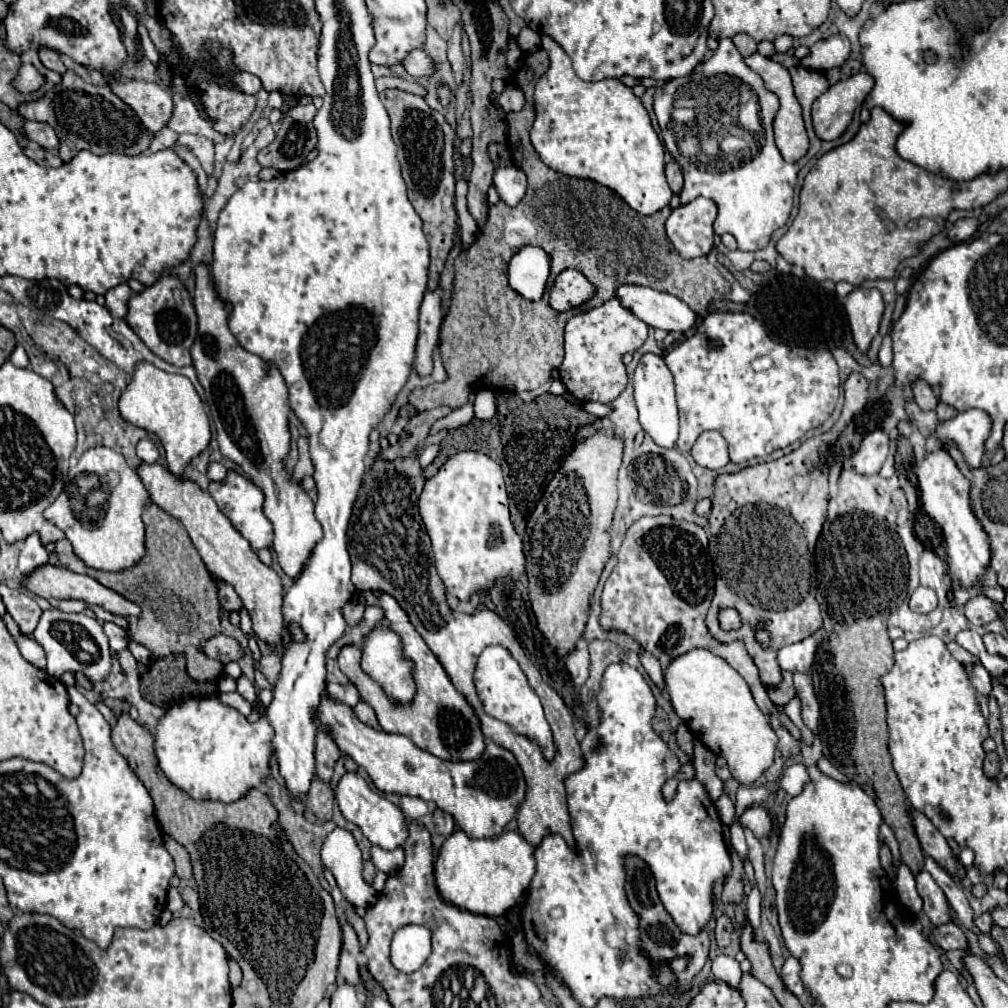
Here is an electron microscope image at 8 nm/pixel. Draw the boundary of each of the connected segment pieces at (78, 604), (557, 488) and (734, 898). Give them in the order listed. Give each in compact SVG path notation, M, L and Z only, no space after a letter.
M58 601L56 607L62 611L68 611L68 613L80 613L80 611L88 609L88 605L82 601Z
M594 433L570 451L562 469L554 473L524 535L524 555L528 565L528 587L538 627L556 649L566 655L582 637L590 599L600 573L610 559L610 523L614 517L618 493L616 475L622 465L624 441L618 435Z
M732 849L730 851L730 857L732 857L732 865L734 865L734 869L732 869L732 873L728 875L728 879L726 879L726 885L724 885L724 893L722 893L722 901L724 903L738 903L738 901L742 901L742 873L744 873L744 867L742 867L742 861L740 861L740 857L736 855L736 851Z

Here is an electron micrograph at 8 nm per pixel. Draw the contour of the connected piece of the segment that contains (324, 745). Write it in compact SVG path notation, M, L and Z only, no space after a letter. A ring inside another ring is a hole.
M320 729L316 733L316 771L318 771L318 779L322 781L330 781L332 779L332 771L336 761L340 759L342 751L338 749L336 741L328 735L326 729Z

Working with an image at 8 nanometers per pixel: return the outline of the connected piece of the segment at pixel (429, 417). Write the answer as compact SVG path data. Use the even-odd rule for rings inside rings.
M438 407L438 409L430 409L430 411L422 411L420 415L412 417L408 421L408 425L404 427L404 431L400 433L400 439L396 445L390 445L388 449L382 449L378 453L378 459L382 461L394 461L398 457L410 457L414 455L414 451L418 449L418 445L424 443L424 439L428 437L428 431L432 427L434 421L446 417L452 409L450 407Z

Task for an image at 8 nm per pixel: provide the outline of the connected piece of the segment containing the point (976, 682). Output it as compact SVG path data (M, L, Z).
M974 665L974 667L966 667L968 671L968 677L970 677L970 683L974 685L974 689L984 695L986 699L990 697L990 691L992 691L992 679L988 675L988 671L982 667L982 665Z

